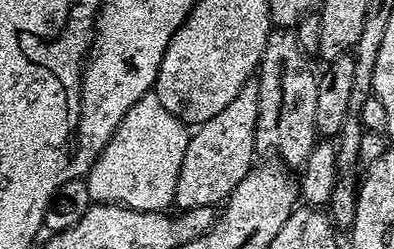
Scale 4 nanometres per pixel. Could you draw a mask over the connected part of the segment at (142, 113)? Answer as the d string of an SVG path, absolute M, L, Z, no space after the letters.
M155 93L139 97L139 101L127 109L111 141L107 141L93 162L85 179L90 200L93 203L117 203L136 211L164 212L172 208L177 174L183 165L183 153L187 153L190 134L186 124L159 105Z

